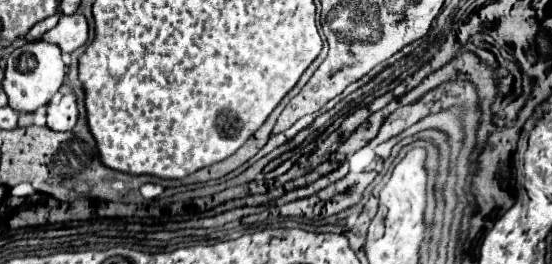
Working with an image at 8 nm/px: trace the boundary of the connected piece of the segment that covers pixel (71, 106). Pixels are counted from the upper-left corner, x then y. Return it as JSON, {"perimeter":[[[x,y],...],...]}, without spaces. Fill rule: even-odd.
{"perimeter":[[[64,94],[56,102],[48,104],[48,120],[46,124],[52,130],[66,132],[72,130],[78,122],[78,98],[76,94]]]}

